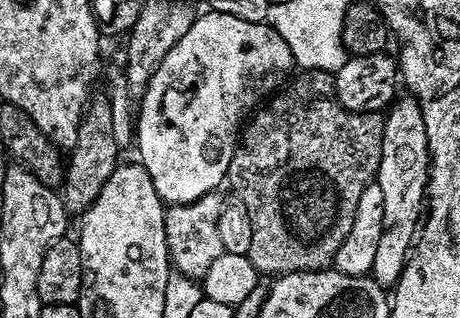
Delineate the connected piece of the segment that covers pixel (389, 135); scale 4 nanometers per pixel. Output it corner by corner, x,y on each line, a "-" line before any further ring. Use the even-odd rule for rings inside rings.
398,97
384,115
383,152
375,179
383,191
383,224
379,232
379,245
375,248
371,277
383,288
396,287
405,268
411,247
419,234
429,181
429,145
423,112
416,98
404,97

